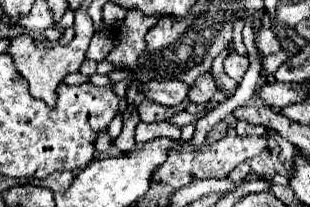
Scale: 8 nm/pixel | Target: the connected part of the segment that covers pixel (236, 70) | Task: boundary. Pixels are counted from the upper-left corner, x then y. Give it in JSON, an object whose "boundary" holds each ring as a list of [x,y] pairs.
{"boundary":[[[229,54],[225,58],[225,72],[239,84],[249,68],[249,58],[241,54]]]}

